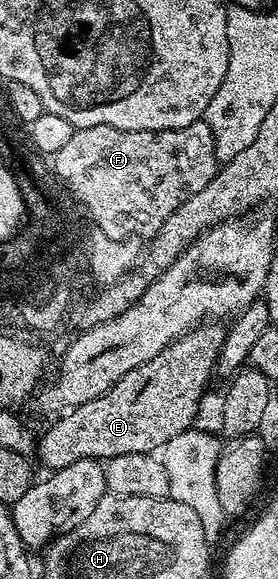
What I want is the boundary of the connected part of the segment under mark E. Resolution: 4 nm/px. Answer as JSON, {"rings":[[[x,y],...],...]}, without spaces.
{"rings":[[[203,322],[193,332],[185,332],[179,340],[173,340],[156,358],[136,370],[128,370],[120,382],[116,382],[100,398],[84,402],[84,406],[71,408],[69,412],[59,415],[58,420],[46,433],[36,440],[36,457],[46,470],[57,470],[72,466],[72,462],[97,460],[105,462],[120,454],[154,454],[162,450],[172,438],[193,429],[198,416],[198,407],[202,404],[202,395],[206,392],[206,383],[218,367],[218,352],[225,340],[225,327],[218,322]]]}

